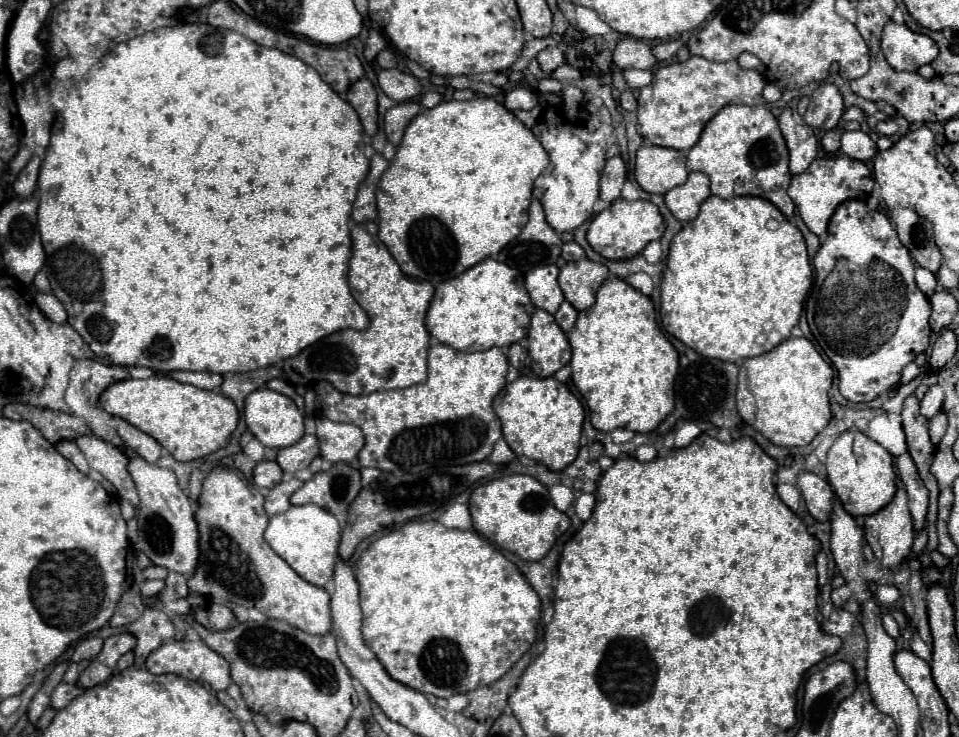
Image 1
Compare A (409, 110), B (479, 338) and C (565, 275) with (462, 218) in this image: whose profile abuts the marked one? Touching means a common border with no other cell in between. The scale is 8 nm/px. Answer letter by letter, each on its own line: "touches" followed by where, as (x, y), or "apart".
A: touches (406, 128)
B: touches (464, 270)
C: apart

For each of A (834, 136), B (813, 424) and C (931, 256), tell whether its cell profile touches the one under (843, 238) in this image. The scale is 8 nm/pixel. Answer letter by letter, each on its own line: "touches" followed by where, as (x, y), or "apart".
A: apart
B: touches (835, 373)
C: touches (902, 243)

